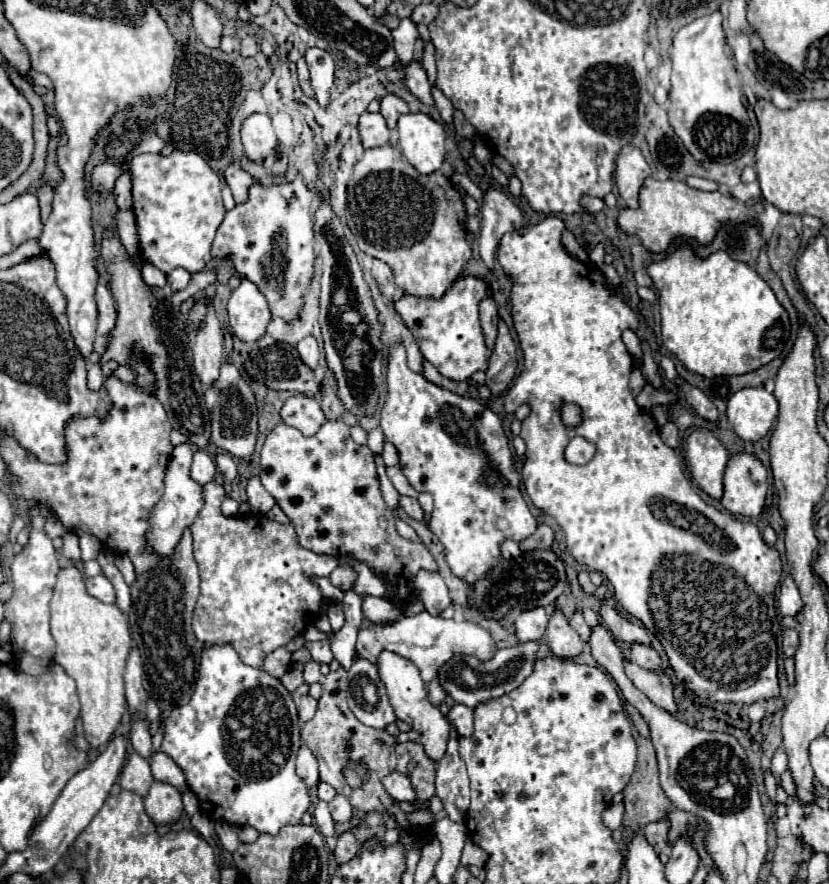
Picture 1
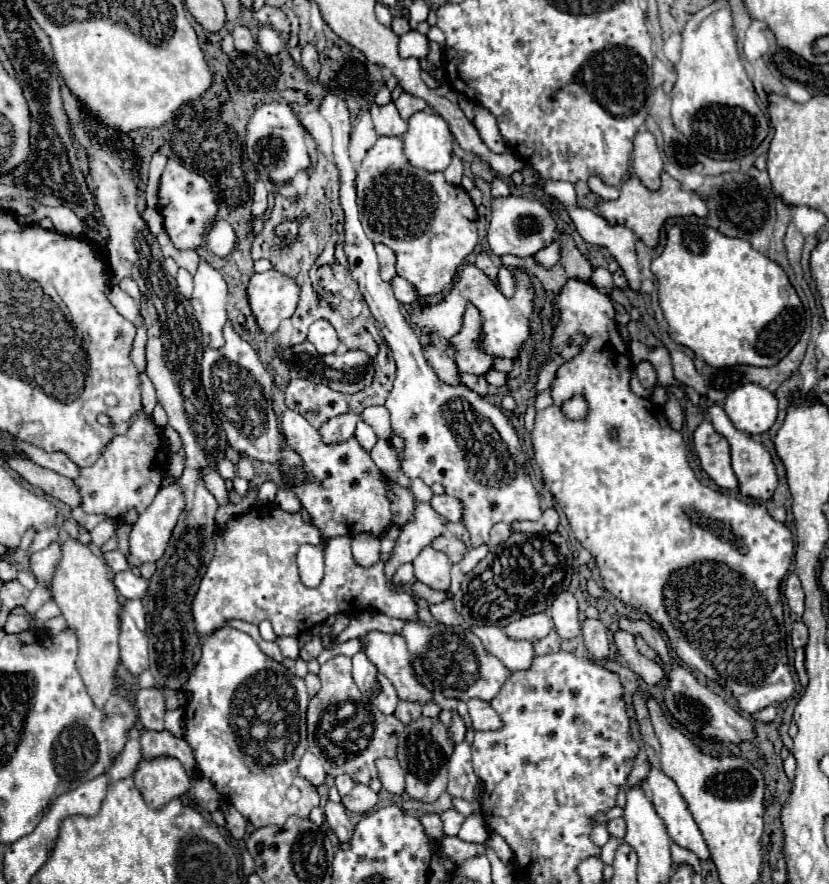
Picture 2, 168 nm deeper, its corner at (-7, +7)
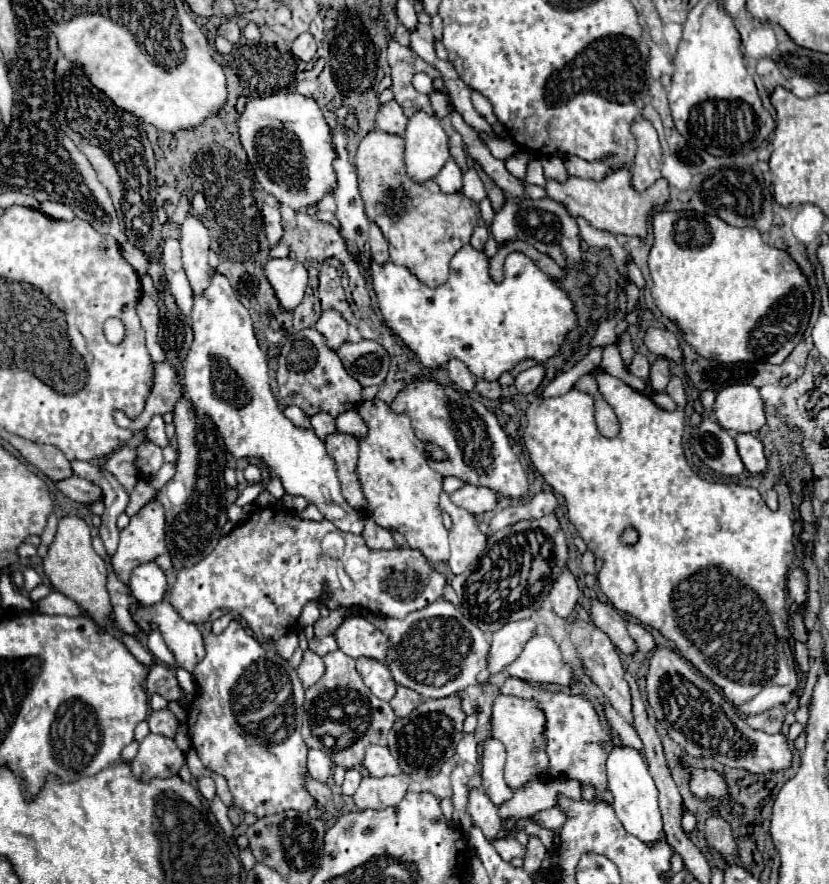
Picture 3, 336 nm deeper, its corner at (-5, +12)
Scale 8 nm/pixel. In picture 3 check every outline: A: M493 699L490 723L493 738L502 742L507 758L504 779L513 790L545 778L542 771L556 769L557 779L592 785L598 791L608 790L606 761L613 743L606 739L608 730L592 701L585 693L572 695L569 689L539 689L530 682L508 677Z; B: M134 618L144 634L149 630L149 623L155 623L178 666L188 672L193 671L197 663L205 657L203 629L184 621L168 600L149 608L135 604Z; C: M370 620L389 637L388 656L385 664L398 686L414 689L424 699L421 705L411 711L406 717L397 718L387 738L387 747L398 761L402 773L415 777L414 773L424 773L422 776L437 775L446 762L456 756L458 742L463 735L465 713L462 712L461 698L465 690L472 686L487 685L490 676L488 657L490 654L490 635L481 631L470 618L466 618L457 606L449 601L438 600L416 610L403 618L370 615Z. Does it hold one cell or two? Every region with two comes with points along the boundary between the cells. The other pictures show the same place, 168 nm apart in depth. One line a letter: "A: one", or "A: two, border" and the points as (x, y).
A: two, border (499, 694), (531, 699), (542, 711), (545, 718), (543, 746), (548, 769)
B: one
C: two, border (464, 692), (458, 691), (440, 698), (424, 699)

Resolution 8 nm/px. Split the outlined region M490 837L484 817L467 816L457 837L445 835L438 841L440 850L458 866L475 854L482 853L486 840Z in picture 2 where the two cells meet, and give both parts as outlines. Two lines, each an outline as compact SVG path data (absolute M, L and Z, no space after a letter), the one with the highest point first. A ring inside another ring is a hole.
M482 815L467 816L457 835L459 840L480 845L485 845L488 837L490 837L490 833Z
M445 835L444 838L438 841L440 850L444 855L451 858L458 866L475 854L482 853L484 845L473 844L459 840L457 837L450 837Z

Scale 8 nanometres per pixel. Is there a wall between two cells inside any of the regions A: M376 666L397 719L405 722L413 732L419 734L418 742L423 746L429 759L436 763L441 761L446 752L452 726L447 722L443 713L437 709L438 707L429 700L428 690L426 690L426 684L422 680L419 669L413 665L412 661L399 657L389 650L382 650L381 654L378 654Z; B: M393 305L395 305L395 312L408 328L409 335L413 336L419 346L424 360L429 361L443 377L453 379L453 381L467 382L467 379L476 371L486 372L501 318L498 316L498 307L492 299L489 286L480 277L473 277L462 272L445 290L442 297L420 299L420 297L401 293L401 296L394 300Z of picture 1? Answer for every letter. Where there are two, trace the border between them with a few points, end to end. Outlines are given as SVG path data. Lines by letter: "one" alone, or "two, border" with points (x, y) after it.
A: one
B: two, border (491, 298), (485, 298), (478, 305), (479, 324), (484, 344), (491, 350)

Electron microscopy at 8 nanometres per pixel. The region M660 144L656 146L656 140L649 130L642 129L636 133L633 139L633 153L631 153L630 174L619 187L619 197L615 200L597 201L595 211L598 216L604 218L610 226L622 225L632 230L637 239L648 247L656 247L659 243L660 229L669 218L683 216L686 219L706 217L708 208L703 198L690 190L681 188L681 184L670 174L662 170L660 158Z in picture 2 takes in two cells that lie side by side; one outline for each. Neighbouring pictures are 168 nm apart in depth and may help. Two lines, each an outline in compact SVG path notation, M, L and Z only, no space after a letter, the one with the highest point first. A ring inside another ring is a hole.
M642 129L634 136L630 172L651 191L659 190L661 185L664 158L660 158L660 147L660 144L656 146L656 140L649 130Z
M664 170L661 174L660 189L651 191L642 184L636 175L630 173L619 187L619 197L608 201L598 200L595 211L610 226L622 225L629 228L643 244L654 248L659 243L660 229L669 218L683 216L690 219L688 217L690 214L692 214L691 218L695 218L706 217L709 213L703 198L693 191L682 189L680 185L672 175L670 176Z

